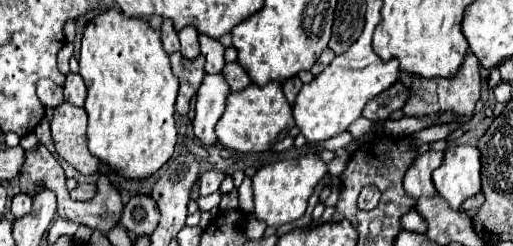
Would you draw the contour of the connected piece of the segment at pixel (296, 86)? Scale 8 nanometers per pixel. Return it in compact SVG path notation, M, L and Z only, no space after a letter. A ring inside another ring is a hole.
M293 77L293 79L289 79L289 81L283 83L283 93L285 93L285 99L289 101L289 105L295 103L295 97L301 91L301 87L303 87L303 83L301 83L299 77Z

